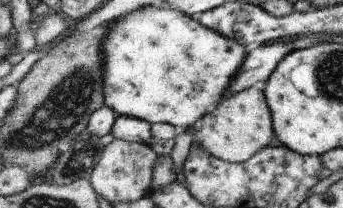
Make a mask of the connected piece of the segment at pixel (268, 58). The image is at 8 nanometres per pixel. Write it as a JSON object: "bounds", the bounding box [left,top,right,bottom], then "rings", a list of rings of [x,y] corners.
{"bounds":[227,41,292,97],"rings":[[[276,41],[278,45],[262,45],[253,47],[248,52],[248,59],[240,71],[240,77],[236,75],[232,87],[228,87],[227,97],[232,97],[236,93],[248,90],[254,86],[264,86],[268,79],[272,79],[274,71],[278,69],[280,63],[292,55],[292,47],[286,45],[284,41]]]}

